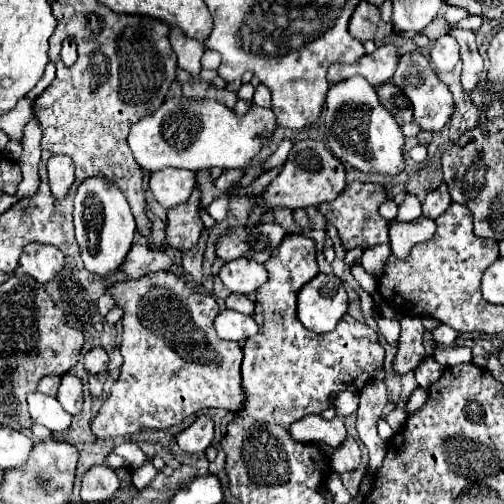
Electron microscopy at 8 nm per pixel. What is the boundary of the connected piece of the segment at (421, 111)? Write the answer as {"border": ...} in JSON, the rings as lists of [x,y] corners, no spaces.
{"border":[[[412,50],[412,52],[408,52],[408,54],[404,54],[400,58],[398,70],[394,72],[394,78],[392,80],[410,98],[410,102],[414,106],[414,122],[420,126],[420,130],[440,132],[446,126],[446,122],[454,114],[452,92],[448,90],[446,84],[440,82],[440,78],[432,70],[428,58],[420,50]]]}

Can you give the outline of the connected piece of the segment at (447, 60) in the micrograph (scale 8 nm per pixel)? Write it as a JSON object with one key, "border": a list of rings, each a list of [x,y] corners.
{"border":[[[446,34],[446,36],[440,36],[434,44],[432,44],[432,50],[430,50],[430,62],[446,72],[446,70],[452,70],[460,60],[460,54],[458,54],[458,42],[454,36]]]}

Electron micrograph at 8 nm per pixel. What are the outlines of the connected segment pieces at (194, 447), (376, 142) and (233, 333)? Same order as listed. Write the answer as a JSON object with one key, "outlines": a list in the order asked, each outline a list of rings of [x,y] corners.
{"outlines":[[[[208,416],[196,418],[194,424],[190,424],[186,430],[178,434],[178,446],[184,452],[204,452],[214,438],[214,424]]],[[[352,76],[338,84],[332,84],[326,94],[326,114],[324,124],[328,132],[328,148],[350,166],[364,172],[378,172],[388,178],[404,170],[402,146],[404,136],[398,122],[390,116],[388,110],[378,100],[374,86],[368,84],[362,76]]],[[[222,310],[214,320],[214,328],[220,338],[234,342],[242,342],[258,332],[258,324],[254,322],[254,318],[244,316],[236,310]]]]}

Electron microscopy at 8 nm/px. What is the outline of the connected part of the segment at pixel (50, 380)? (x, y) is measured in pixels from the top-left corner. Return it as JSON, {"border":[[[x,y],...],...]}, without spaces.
{"border":[[[44,376],[38,384],[38,392],[44,392],[48,396],[56,396],[60,386],[60,376]]]}

